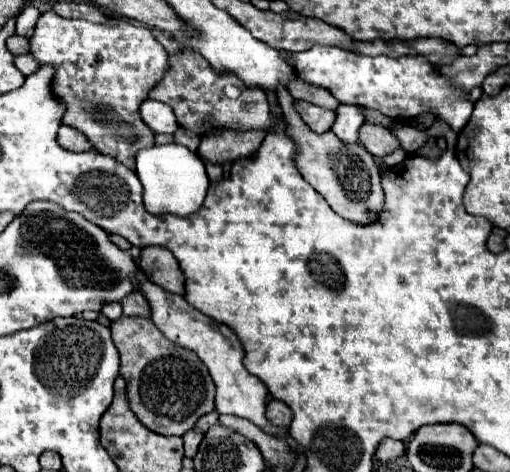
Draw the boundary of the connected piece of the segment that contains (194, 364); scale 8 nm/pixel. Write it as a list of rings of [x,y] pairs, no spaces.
[[[121,316],[111,322],[111,332],[121,354],[121,376],[127,382],[129,408],[143,426],[161,436],[183,436],[203,414],[215,410],[215,384],[193,350],[173,344],[149,318],[141,316]]]

